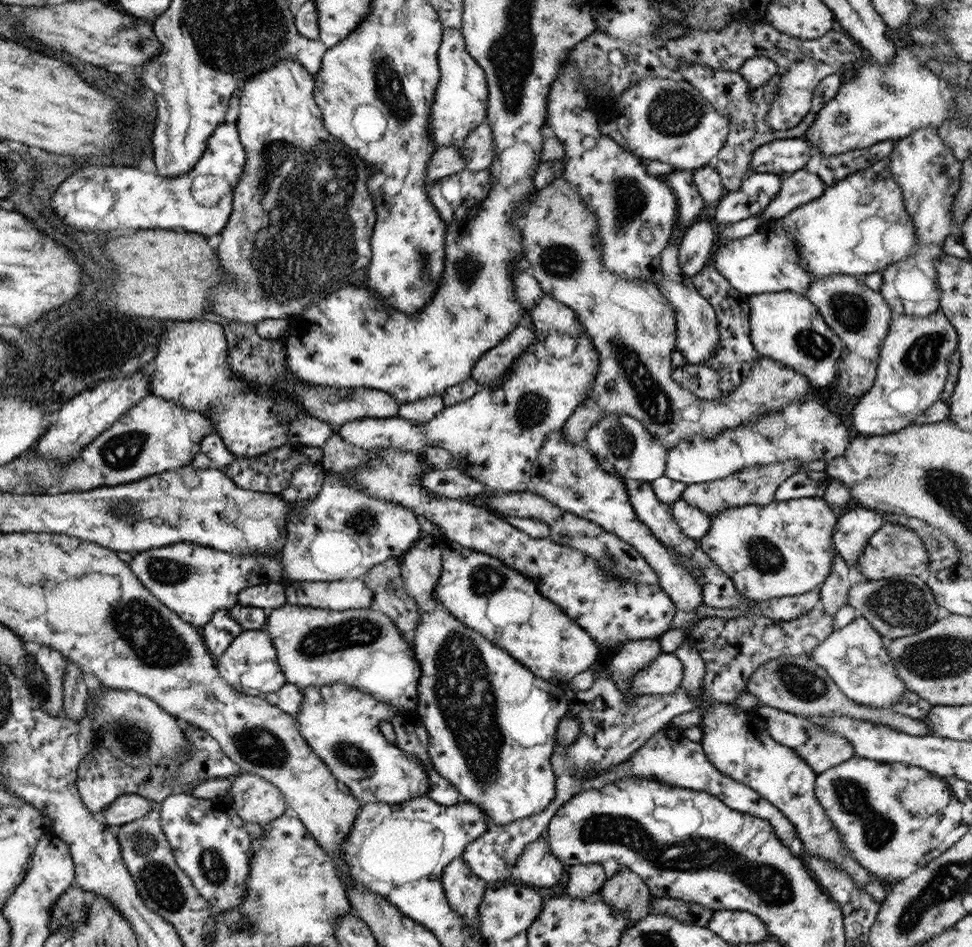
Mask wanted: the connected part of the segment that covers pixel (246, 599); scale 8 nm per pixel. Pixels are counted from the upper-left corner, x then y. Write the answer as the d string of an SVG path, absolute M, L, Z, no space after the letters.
M264 583L240 590L237 604L253 608L277 608L285 604L285 583Z

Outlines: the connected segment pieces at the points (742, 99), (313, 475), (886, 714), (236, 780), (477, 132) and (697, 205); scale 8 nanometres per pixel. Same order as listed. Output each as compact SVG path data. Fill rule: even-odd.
M681 63L678 72L684 80L691 83L692 87L696 88L710 102L710 105L720 115L728 120L728 133L725 142L717 151L713 160L715 170L720 176L719 181L721 181L725 192L736 191L741 186L743 177L752 173L748 168L750 154L759 145L772 140L786 139L787 137L802 137L813 120L814 114L825 101L831 100L840 85L839 78L836 75L829 75L820 80L812 90L810 98L812 111L807 113L795 126L787 130L773 130L765 124L765 121L770 104L774 100L775 79L769 79L767 84L763 86L751 88L738 71L718 71L704 64Z
M319 463L298 464L292 470L288 485L276 496L287 502L297 499L314 499L318 488L321 486L323 470L324 468Z
M789 656L786 660L781 657L762 662L749 675L746 689L756 696L761 705L803 717L828 717L845 715L852 719L869 721L876 725L890 726L894 731L904 732L911 736L928 734L928 726L921 719L909 718L907 715L896 713L891 709L869 708L849 700L827 676L827 673L813 662L811 657Z
M239 772L236 776L230 777L231 788L226 800L230 802L235 814L242 822L256 822L265 824L277 818L283 812L283 795L270 782L257 775Z
M479 123L458 142L465 170L475 172L488 168L494 155L493 139L490 128L484 123Z
M674 170L667 176L669 188L676 198L676 222L674 231L681 233L684 228L695 222L695 217L702 206L695 184L693 184L692 171Z

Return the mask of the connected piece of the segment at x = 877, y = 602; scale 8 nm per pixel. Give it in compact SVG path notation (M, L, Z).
M897 576L879 580L866 580L863 583L852 585L847 591L848 604L852 606L857 616L864 617L867 622L878 632L882 638L899 638L900 636L911 636L921 632L924 628L931 626L937 618L936 601L926 585L924 577Z

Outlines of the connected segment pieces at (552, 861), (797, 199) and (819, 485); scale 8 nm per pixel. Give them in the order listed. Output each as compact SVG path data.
M541 836L523 849L514 863L512 878L531 888L551 888L557 884L566 869L547 847L547 838Z
M804 168L782 178L779 192L768 206L759 214L763 222L777 222L793 208L819 198L825 192L825 183L816 174L807 172Z
M824 471L795 473L786 478L774 490L775 501L787 501L797 498L822 497L829 483Z

